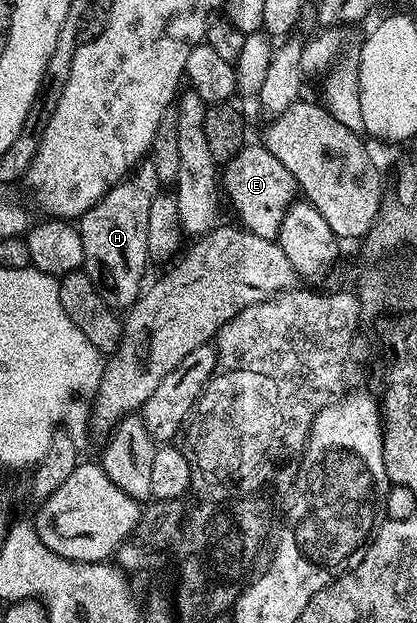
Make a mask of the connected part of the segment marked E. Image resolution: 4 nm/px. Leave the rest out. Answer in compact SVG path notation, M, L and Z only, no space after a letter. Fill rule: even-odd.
M244 143L237 155L225 162L221 169L221 189L231 200L231 209L239 216L237 219L242 228L270 241L278 238L283 210L297 193L293 175L289 175L285 163L281 163L281 159L277 159L277 155L273 155L273 151L266 149L262 143Z

